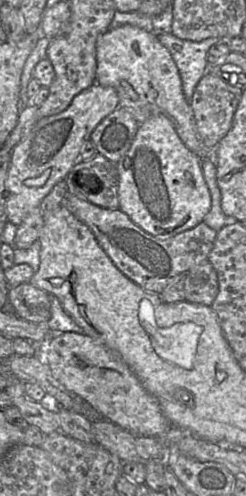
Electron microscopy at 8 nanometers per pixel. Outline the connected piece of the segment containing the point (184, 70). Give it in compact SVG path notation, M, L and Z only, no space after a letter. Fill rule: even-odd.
M172 33L157 36L159 42L166 47L177 68L182 81L184 96L190 101L201 78L208 72L207 52L211 46L230 39L207 38L200 42L182 40Z

